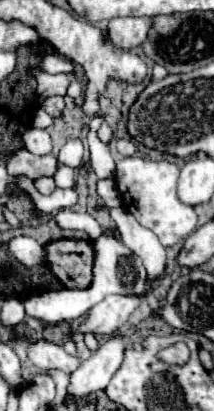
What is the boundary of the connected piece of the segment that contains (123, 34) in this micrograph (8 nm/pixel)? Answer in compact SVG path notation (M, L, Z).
M118 17L108 23L108 37L118 49L132 49L146 41L150 27L154 25L152 17Z

